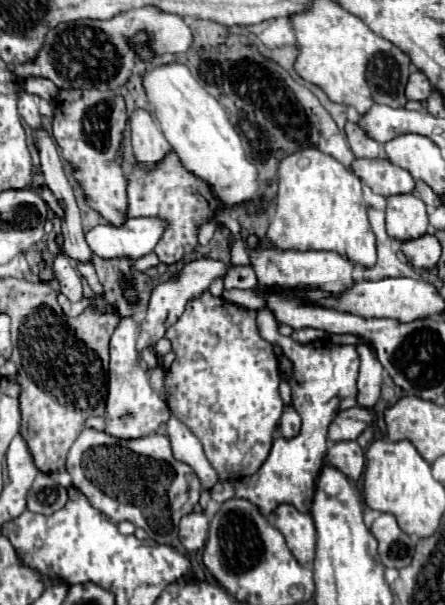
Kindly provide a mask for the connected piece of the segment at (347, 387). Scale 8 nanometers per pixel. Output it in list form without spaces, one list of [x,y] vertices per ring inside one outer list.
[[[259,310],[257,316],[259,332],[271,344],[281,346],[283,354],[293,362],[293,378],[291,378],[291,392],[293,392],[293,408],[303,418],[301,432],[291,438],[277,438],[273,448],[263,462],[263,466],[241,480],[235,480],[235,496],[247,498],[259,506],[259,510],[267,516],[279,504],[293,504],[299,512],[309,512],[315,490],[317,478],[325,464],[327,454],[327,428],[337,412],[357,406],[357,372],[359,372],[359,356],[354,346],[333,344],[329,340],[315,340],[309,344],[299,344],[289,336],[279,334],[275,316],[269,310]]]

